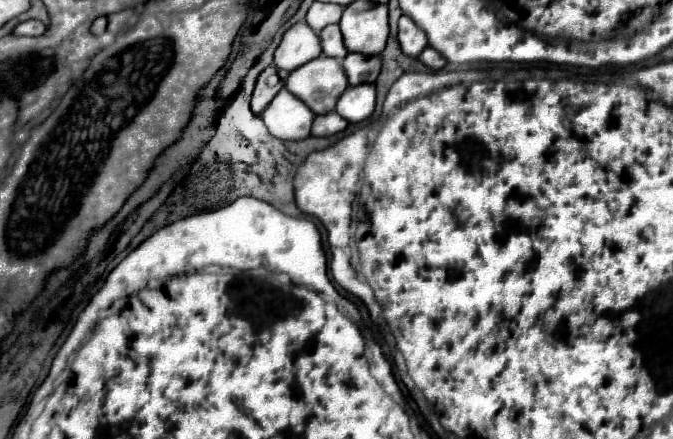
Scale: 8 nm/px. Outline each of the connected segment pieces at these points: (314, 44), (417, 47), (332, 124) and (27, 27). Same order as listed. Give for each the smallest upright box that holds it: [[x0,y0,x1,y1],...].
[[275,22,321,78],[399,14,427,56],[311,112,347,136],[13,18,47,36]]

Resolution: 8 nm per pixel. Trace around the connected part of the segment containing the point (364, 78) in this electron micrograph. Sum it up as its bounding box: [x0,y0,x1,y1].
[343,52,381,84]

